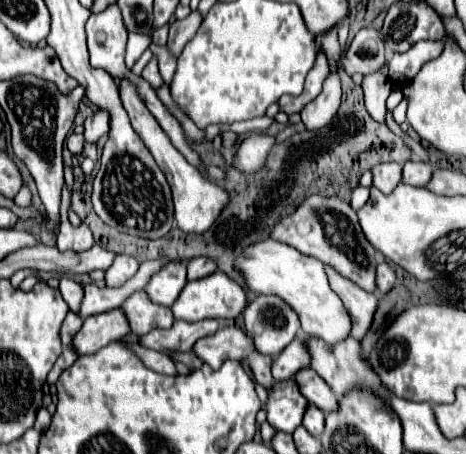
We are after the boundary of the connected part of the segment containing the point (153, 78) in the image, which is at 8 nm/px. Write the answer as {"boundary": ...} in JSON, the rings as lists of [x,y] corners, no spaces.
{"boundary":[[[154,55],[144,68],[142,77],[151,84],[151,87],[155,87],[155,89],[159,89],[159,87],[163,85],[163,79],[161,79],[161,75],[157,68],[157,58]]]}

